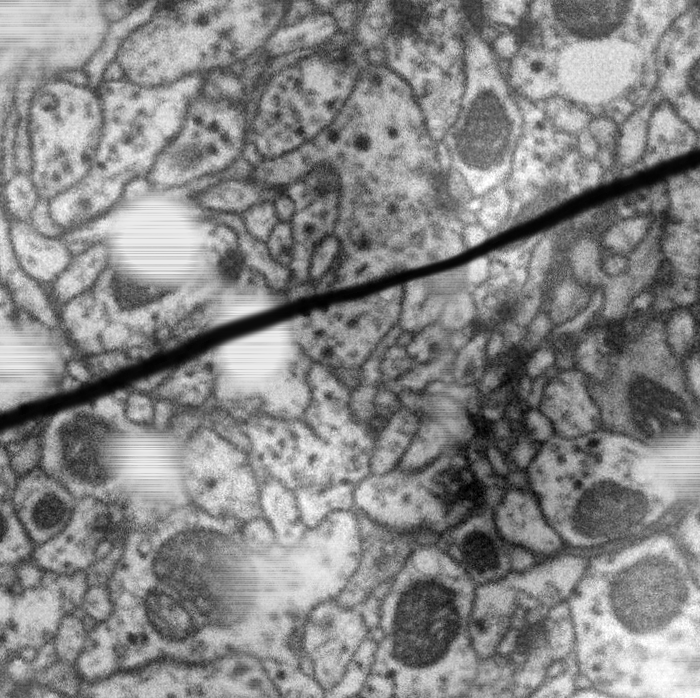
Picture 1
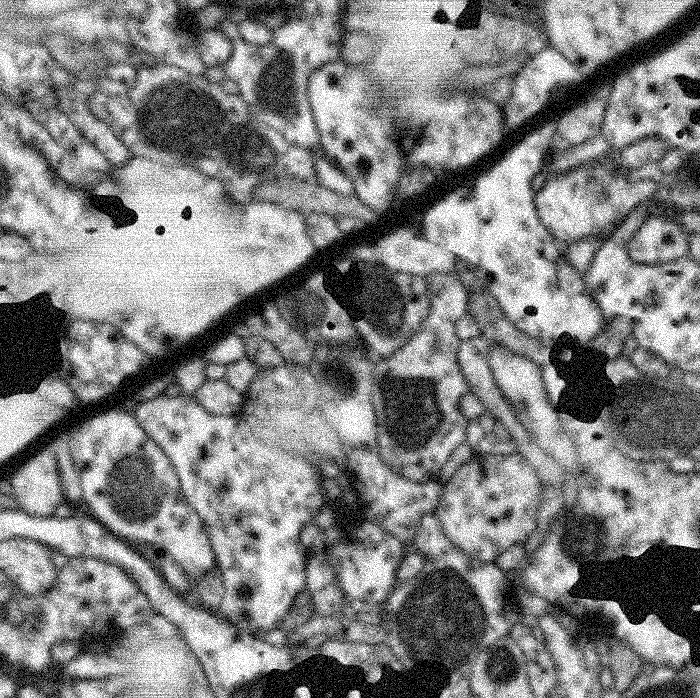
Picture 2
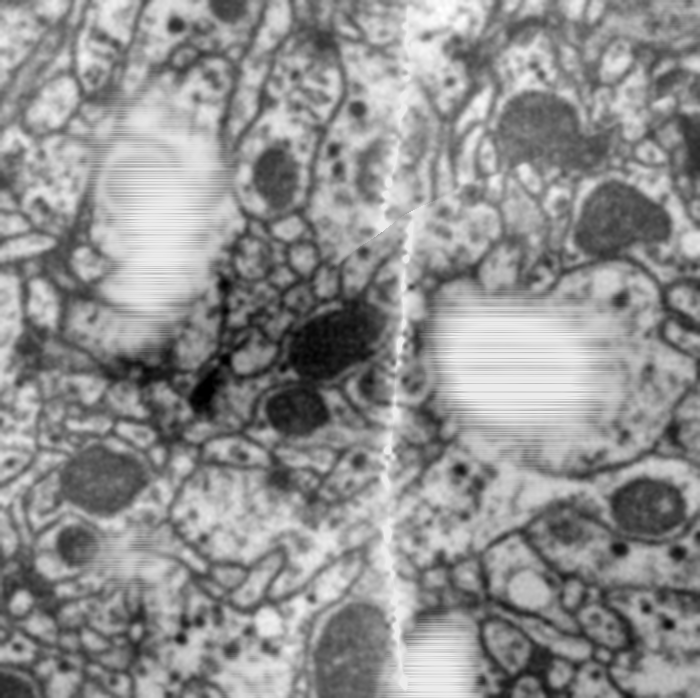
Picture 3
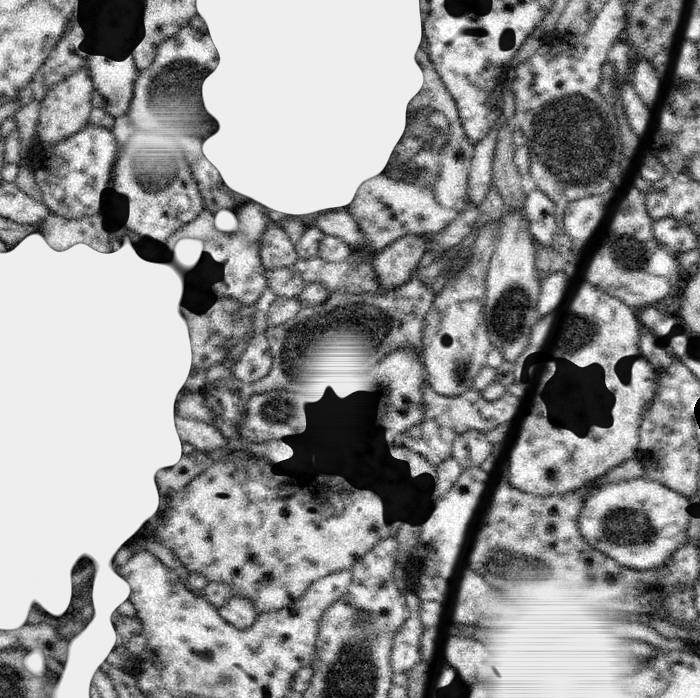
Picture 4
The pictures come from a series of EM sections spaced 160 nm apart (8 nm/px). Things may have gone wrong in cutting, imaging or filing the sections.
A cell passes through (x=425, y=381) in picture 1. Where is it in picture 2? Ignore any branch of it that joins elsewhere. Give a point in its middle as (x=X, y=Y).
(x=417, y=396)

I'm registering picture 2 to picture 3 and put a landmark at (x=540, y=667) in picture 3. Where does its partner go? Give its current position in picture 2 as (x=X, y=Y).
(x=687, y=217)

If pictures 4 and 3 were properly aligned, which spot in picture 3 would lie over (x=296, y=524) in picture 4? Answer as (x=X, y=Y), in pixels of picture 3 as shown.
(x=297, y=522)

